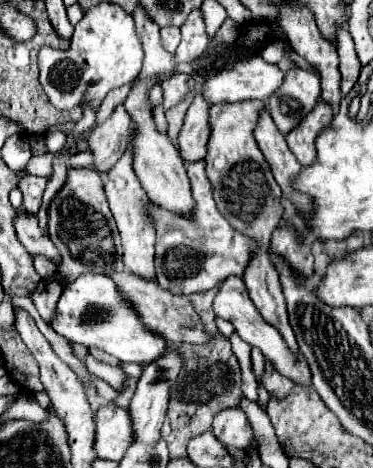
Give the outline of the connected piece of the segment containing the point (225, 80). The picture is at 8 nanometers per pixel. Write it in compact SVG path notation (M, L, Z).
M254 56L238 62L204 82L204 98L210 104L242 102L242 100L268 100L274 90L282 86L284 72L276 64L264 62Z

